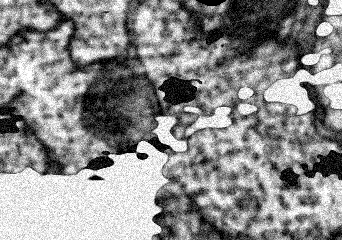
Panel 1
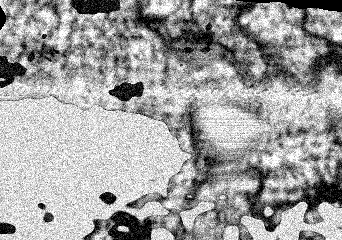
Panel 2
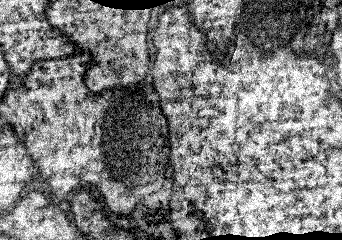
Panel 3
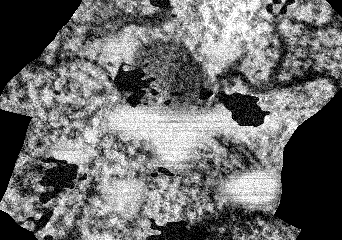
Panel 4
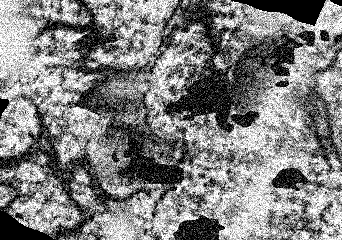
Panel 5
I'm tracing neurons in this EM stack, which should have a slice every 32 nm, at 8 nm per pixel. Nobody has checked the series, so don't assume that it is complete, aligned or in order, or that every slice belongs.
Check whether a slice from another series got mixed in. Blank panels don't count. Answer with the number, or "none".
none

